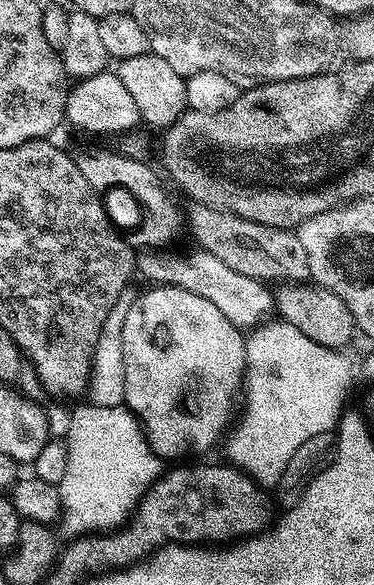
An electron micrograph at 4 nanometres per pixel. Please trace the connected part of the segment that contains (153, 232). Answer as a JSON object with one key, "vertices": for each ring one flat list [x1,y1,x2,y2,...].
{"vertices":[[114,150,105,151,98,157,78,160,83,177,98,193,115,187,125,187,129,193,133,193,142,209,141,224,131,233,134,240,171,239,177,233,177,205,169,197,158,173,145,162,146,160,129,158]]}

